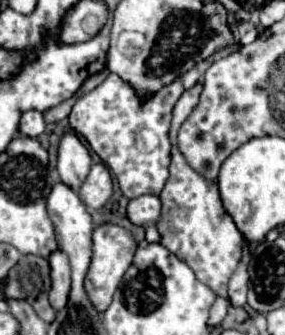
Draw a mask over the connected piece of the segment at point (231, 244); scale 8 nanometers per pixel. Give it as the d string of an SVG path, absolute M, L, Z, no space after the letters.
M196 83L192 89L186 89L174 107L174 117L170 127L170 141L172 141L170 177L162 193L158 195L162 207L156 229L160 233L160 243L180 261L186 263L194 271L198 281L208 285L216 295L228 297L228 281L242 259L242 247L244 247L242 235L222 207L218 185L210 183L206 177L196 173L176 145L176 133L180 125L186 121L188 113L192 113L192 109L196 107L200 91L202 91L200 83Z

